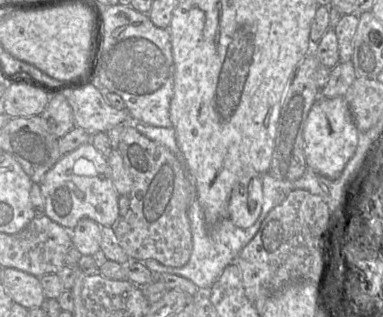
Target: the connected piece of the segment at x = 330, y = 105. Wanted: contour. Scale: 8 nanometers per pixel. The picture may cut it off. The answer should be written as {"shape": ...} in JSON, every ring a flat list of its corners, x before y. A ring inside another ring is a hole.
{"shape":[[318,97,308,113,303,139,307,167,329,179,340,177,358,145,358,129,345,97]]}

